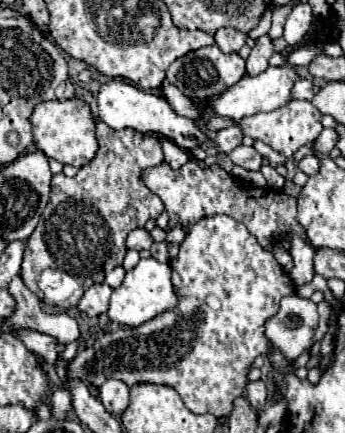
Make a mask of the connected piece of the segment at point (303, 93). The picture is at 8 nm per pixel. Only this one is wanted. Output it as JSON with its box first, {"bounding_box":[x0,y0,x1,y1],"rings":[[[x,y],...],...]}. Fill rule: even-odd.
{"bounding_box":[291,79,319,99],"rings":[[[299,79],[295,85],[293,85],[293,95],[291,99],[313,99],[313,95],[319,91],[319,87],[313,83],[313,81],[307,81],[307,79]]]}

